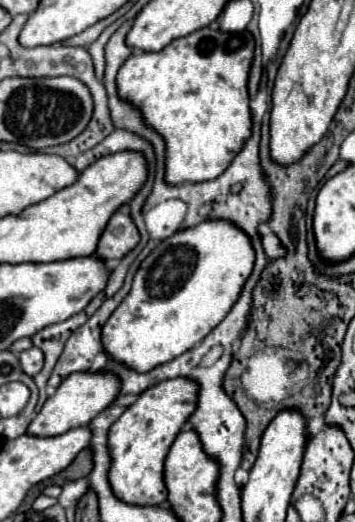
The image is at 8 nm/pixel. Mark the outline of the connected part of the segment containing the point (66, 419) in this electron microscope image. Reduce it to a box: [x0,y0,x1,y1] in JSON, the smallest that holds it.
[29,371,121,437]

